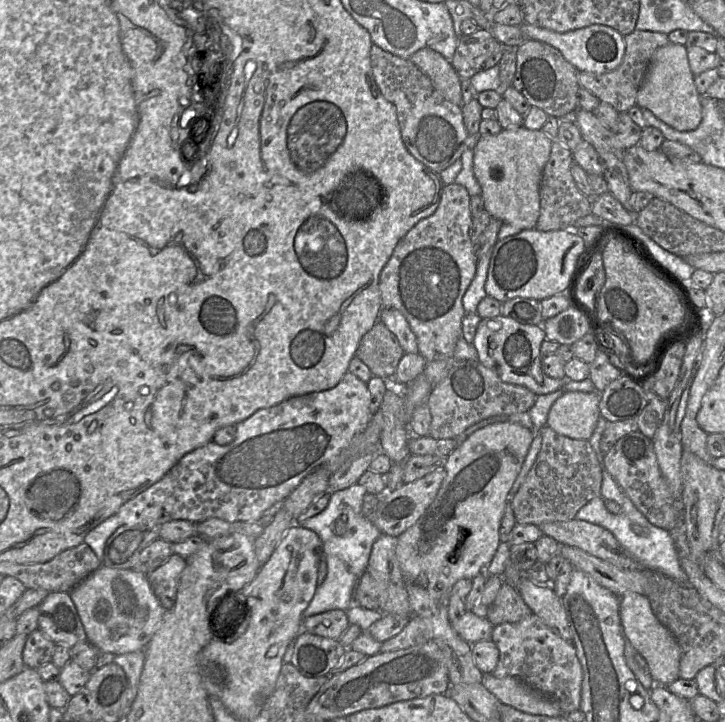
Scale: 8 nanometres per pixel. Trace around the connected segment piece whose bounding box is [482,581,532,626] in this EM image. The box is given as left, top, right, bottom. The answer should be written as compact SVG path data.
M504 581L494 601L482 612L493 626L516 623L532 614L517 589Z

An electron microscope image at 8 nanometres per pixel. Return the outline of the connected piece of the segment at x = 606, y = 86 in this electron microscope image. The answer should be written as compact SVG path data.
M634 30L630 34L624 35L624 40L626 45L624 57L616 69L603 74L577 72L579 86L593 93L600 102L611 105L618 113L627 112L636 105L637 93L653 53L656 49L669 43L666 34L645 30Z

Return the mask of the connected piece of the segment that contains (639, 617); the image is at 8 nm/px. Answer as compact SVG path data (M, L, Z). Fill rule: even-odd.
M629 592L619 596L619 616L623 632L644 658L655 685L668 686L679 678L680 648L671 632L654 615L649 599Z

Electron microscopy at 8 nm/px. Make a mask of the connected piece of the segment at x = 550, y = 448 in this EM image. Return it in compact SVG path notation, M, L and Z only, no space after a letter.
M544 426L542 445L526 479L510 502L517 524L540 526L546 522L568 521L578 510L598 496L602 469L589 440L572 439Z

